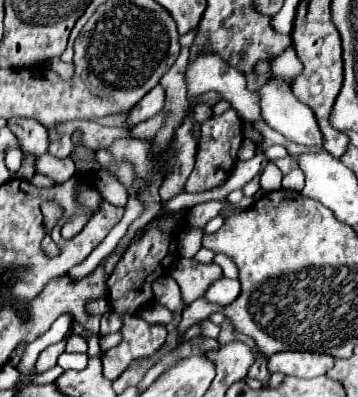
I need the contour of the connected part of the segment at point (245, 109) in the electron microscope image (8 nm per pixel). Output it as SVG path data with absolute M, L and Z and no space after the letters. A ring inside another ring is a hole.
M202 54L192 64L188 64L186 82L188 82L188 94L190 96L196 96L196 94L202 94L202 92L208 92L208 90L216 90L218 94L224 96L224 100L228 100L232 104L232 108L238 112L238 116L244 122L252 122L252 124L264 122L262 110L260 110L260 96L258 96L258 92L248 92L244 74L240 74L236 68L228 66L216 54Z

